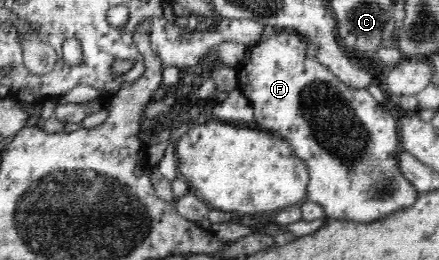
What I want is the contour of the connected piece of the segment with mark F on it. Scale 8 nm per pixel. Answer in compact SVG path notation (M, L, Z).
M279 30L276 34L270 35L263 41L259 40L253 45L250 45L246 50L243 59L235 67L237 76L237 87L243 91L243 95L247 97L247 100L253 107L255 112L255 123L258 129L263 131L269 131L273 135L281 135L282 139L285 139L290 145L291 149L298 155L300 159L307 165L310 181L307 183L307 191L305 200L318 203L324 209L325 219L347 219L347 221L357 221L357 223L371 223L371 221L377 221L377 219L383 219L385 215L391 215L403 207L411 207L411 203L415 203L417 199L418 190L411 182L409 182L400 171L399 166L399 153L400 149L399 140L399 123L397 119L391 115L391 111L383 109L383 106L379 105L377 99L371 96L371 93L367 88L355 89L349 87L346 83L343 83L340 79L337 79L329 68L322 63L319 63L317 59L309 59L305 56L307 53L308 44L302 35L290 30Z

